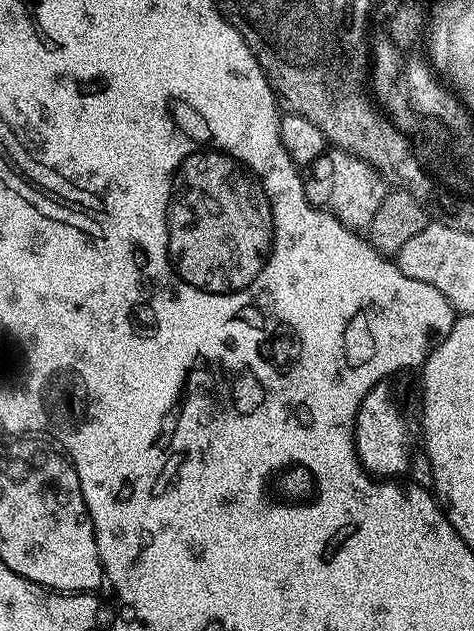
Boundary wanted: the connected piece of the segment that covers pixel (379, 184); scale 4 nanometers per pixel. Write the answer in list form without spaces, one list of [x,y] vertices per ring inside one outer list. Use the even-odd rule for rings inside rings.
[[[337,149],[327,150],[311,161],[305,168],[302,184],[313,207],[332,212],[345,227],[351,229],[369,228],[372,217],[376,217],[376,209],[380,209],[380,201],[384,201],[388,190],[386,180],[377,169],[368,165],[368,161]]]

